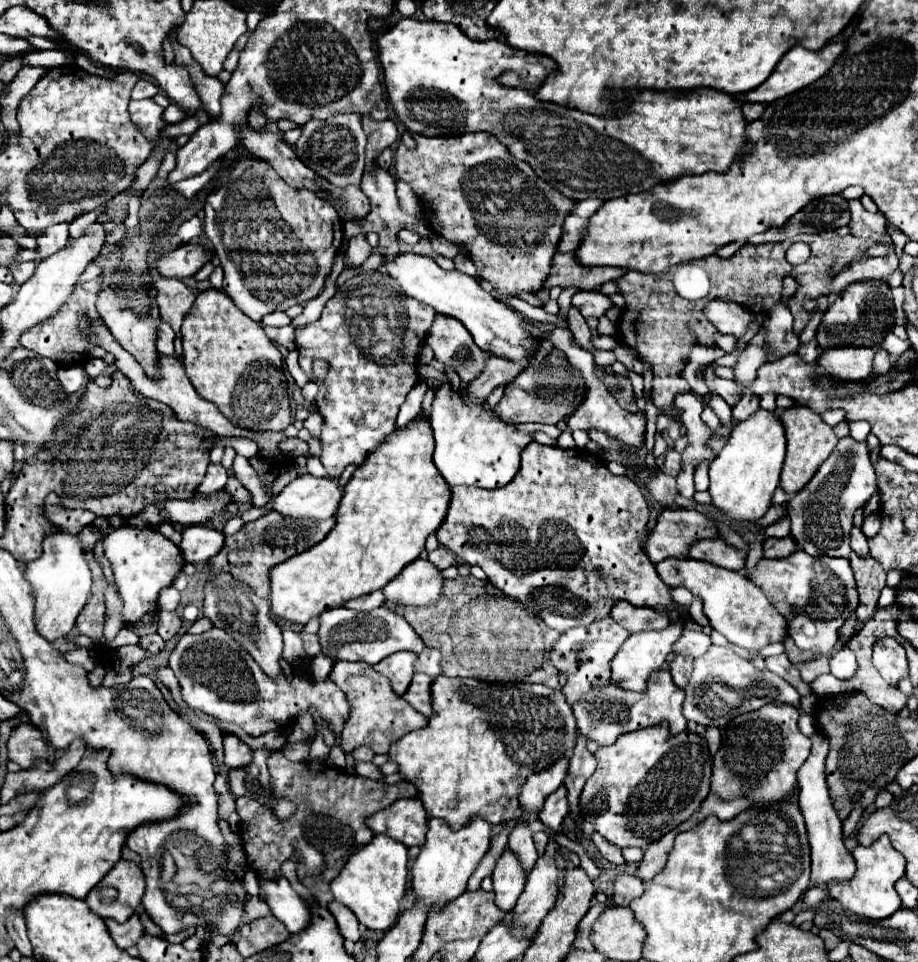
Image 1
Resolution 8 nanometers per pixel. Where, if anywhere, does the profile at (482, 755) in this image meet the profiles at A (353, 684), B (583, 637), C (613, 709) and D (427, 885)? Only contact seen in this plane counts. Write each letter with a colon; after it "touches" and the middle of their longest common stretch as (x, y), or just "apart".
A: touches (406, 734)
B: touches (564, 698)
C: touches (574, 719)
D: touches (464, 824)

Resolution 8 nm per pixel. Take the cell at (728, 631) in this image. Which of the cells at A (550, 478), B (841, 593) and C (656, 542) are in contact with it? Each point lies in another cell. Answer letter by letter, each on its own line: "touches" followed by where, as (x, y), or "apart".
A: touches (659, 577)
B: touches (771, 603)
C: touches (671, 556)

